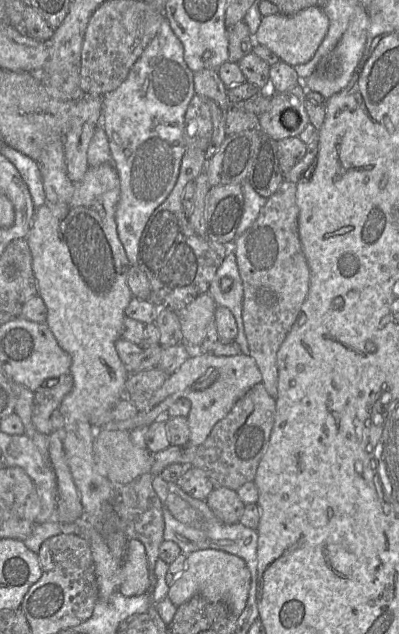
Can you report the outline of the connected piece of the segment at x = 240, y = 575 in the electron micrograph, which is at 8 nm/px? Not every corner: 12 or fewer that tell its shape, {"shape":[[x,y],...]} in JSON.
{"shape":[[217,549],[186,556],[167,596],[226,604],[239,618],[250,571]]}

